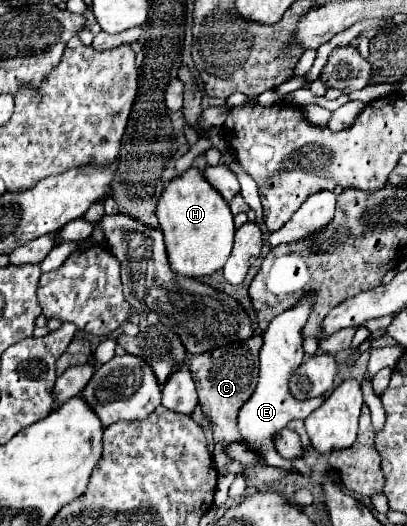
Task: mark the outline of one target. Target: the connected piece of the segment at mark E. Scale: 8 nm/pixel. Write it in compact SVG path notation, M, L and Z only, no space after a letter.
M307 292L297 300L297 304L279 316L275 316L269 324L269 328L263 332L263 346L259 354L259 382L251 398L241 406L239 416L237 416L237 426L241 432L243 442L255 450L269 466L285 468L291 470L291 462L281 458L279 452L275 450L273 438L279 430L283 430L291 420L295 418L307 418L315 408L321 406L323 395L313 400L297 400L291 390L289 390L289 380L293 372L301 366L303 360L303 336L301 330L307 324L311 312L313 312L313 302L315 302L315 292Z

